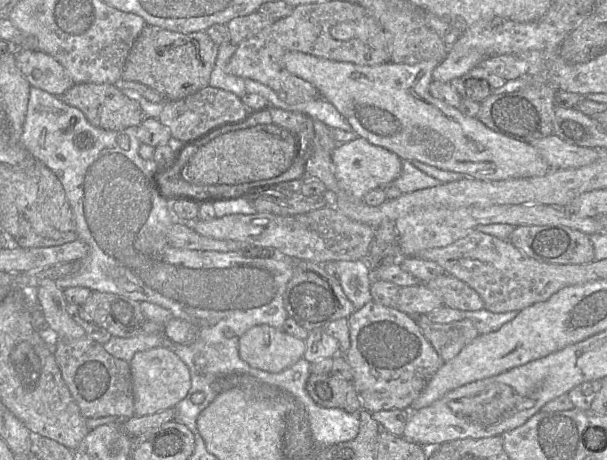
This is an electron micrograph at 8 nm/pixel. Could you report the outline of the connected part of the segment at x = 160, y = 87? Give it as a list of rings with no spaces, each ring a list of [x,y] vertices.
[[[146,24],[129,52],[122,79],[146,85],[164,100],[180,100],[209,86],[217,51],[205,31],[178,33]]]

